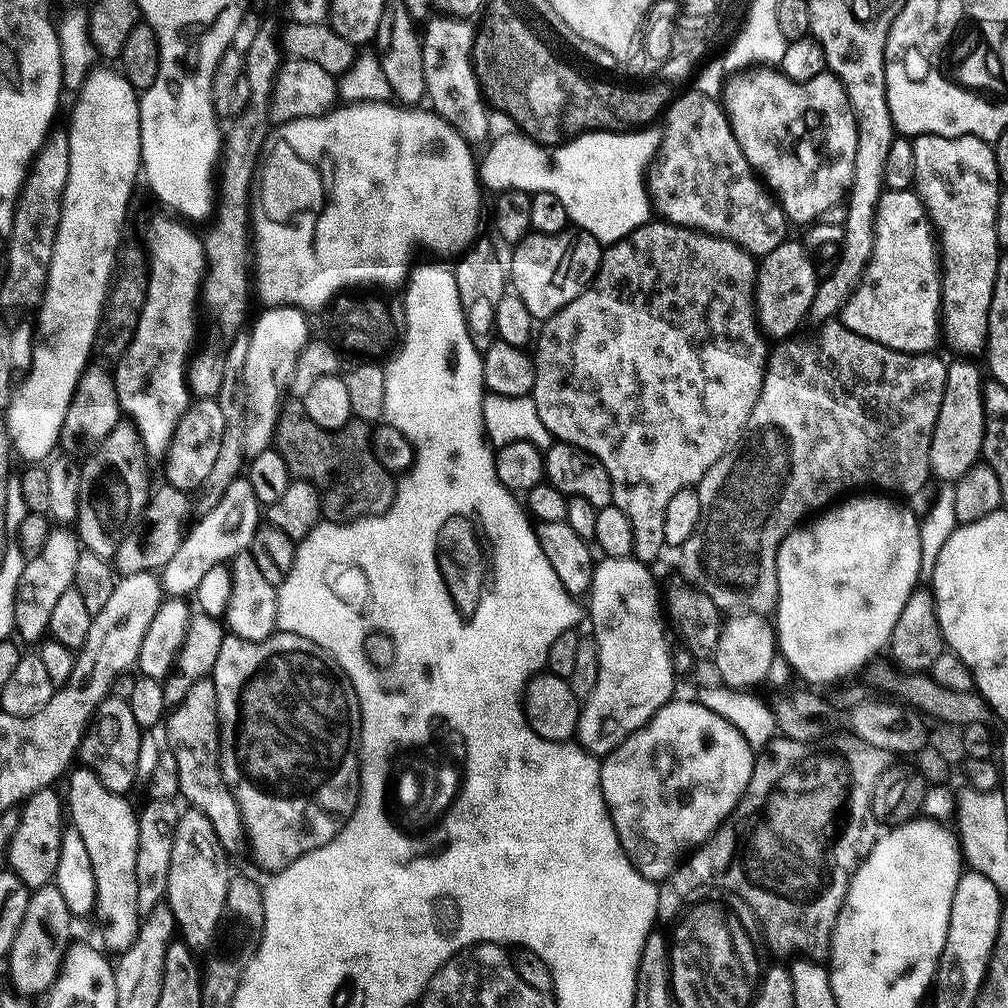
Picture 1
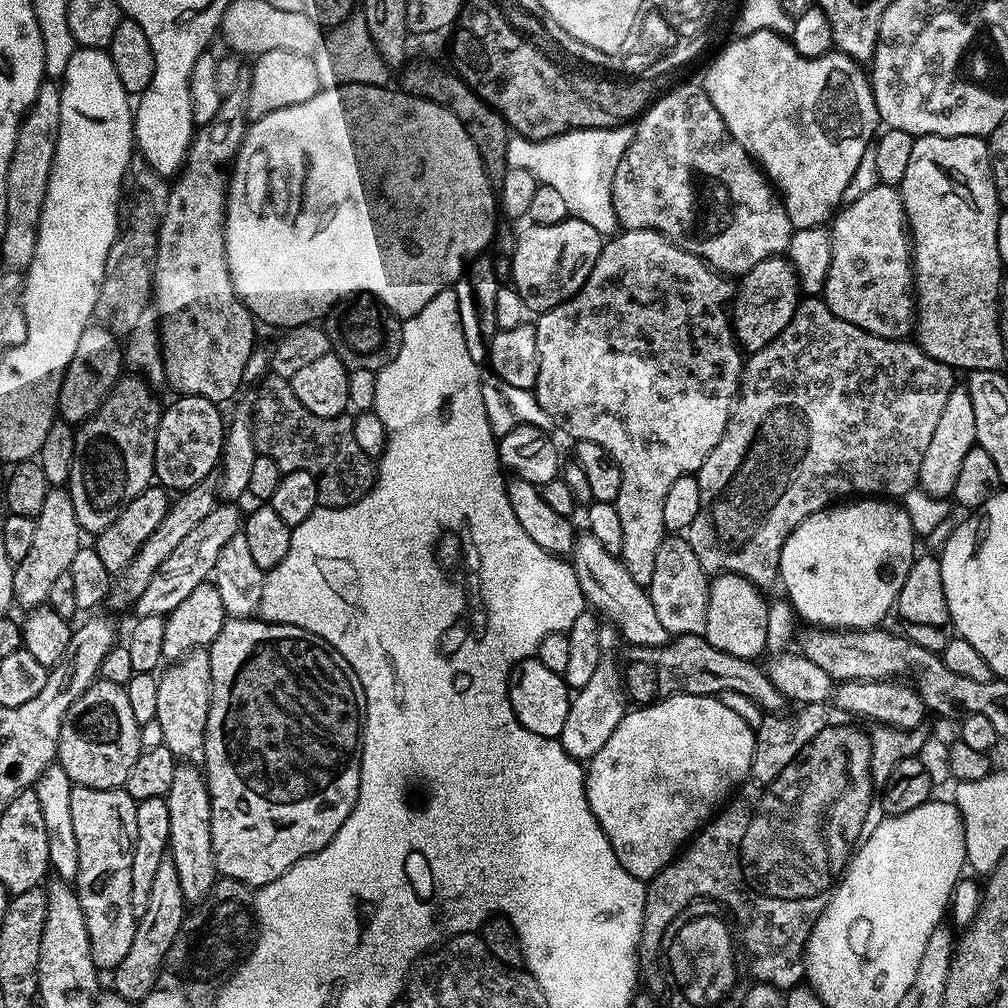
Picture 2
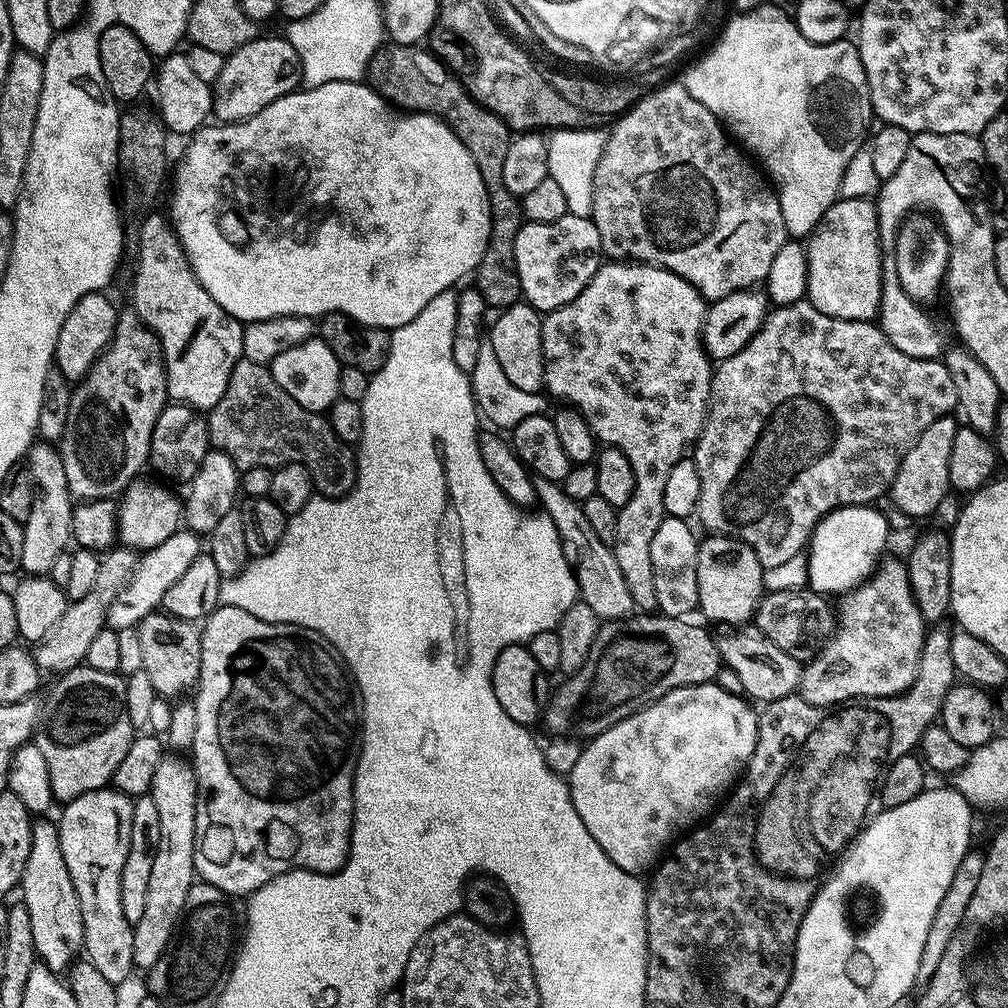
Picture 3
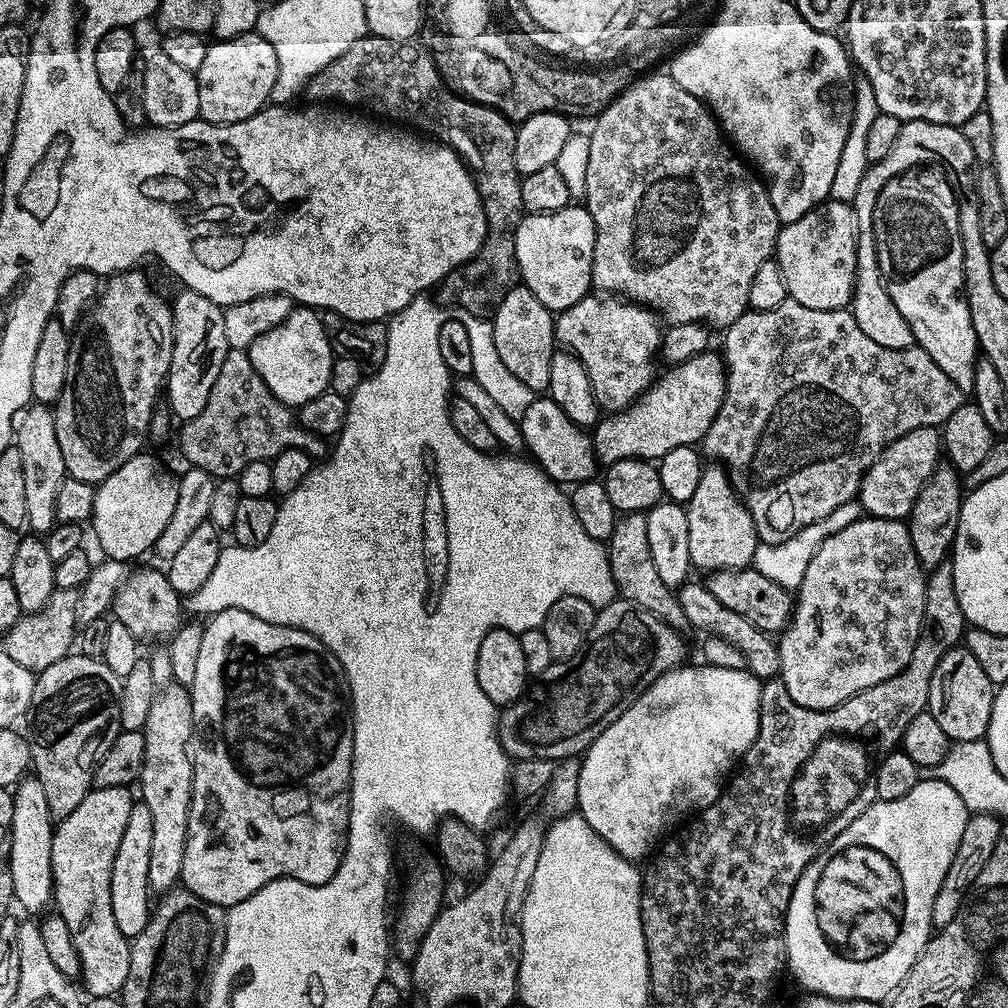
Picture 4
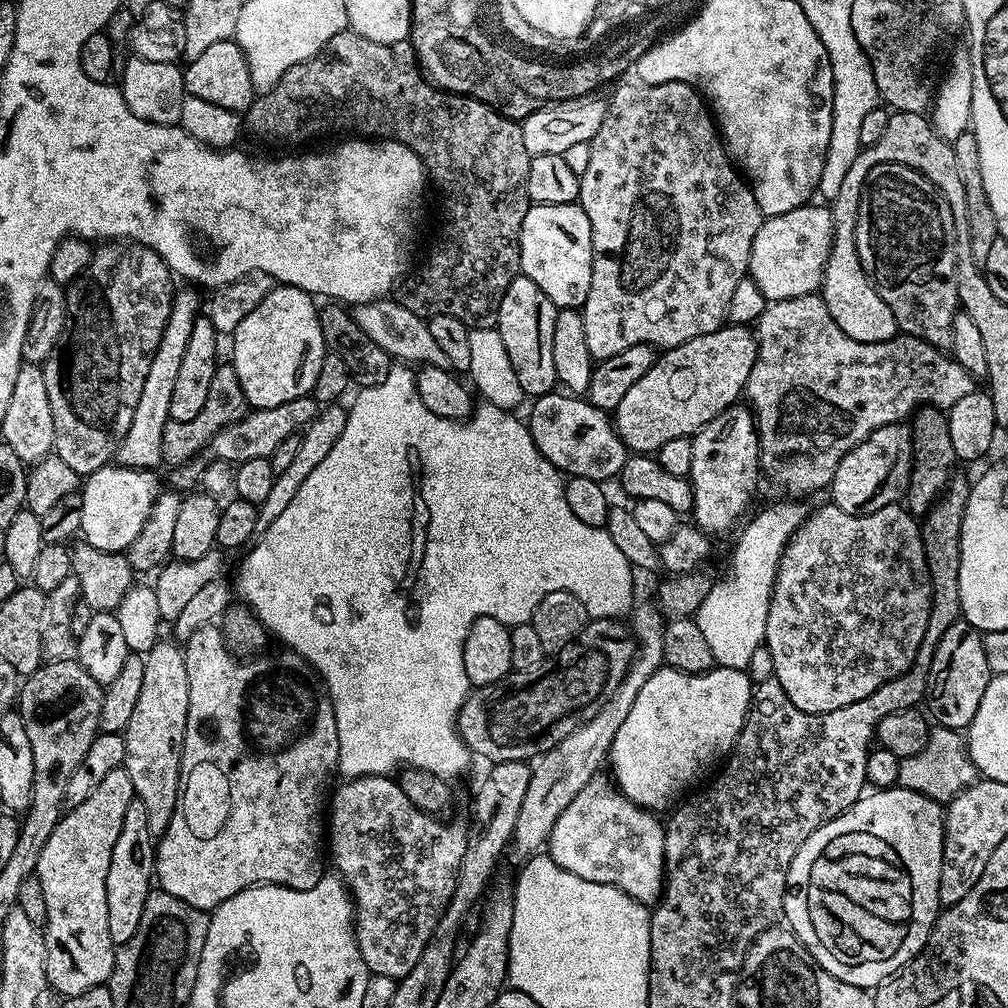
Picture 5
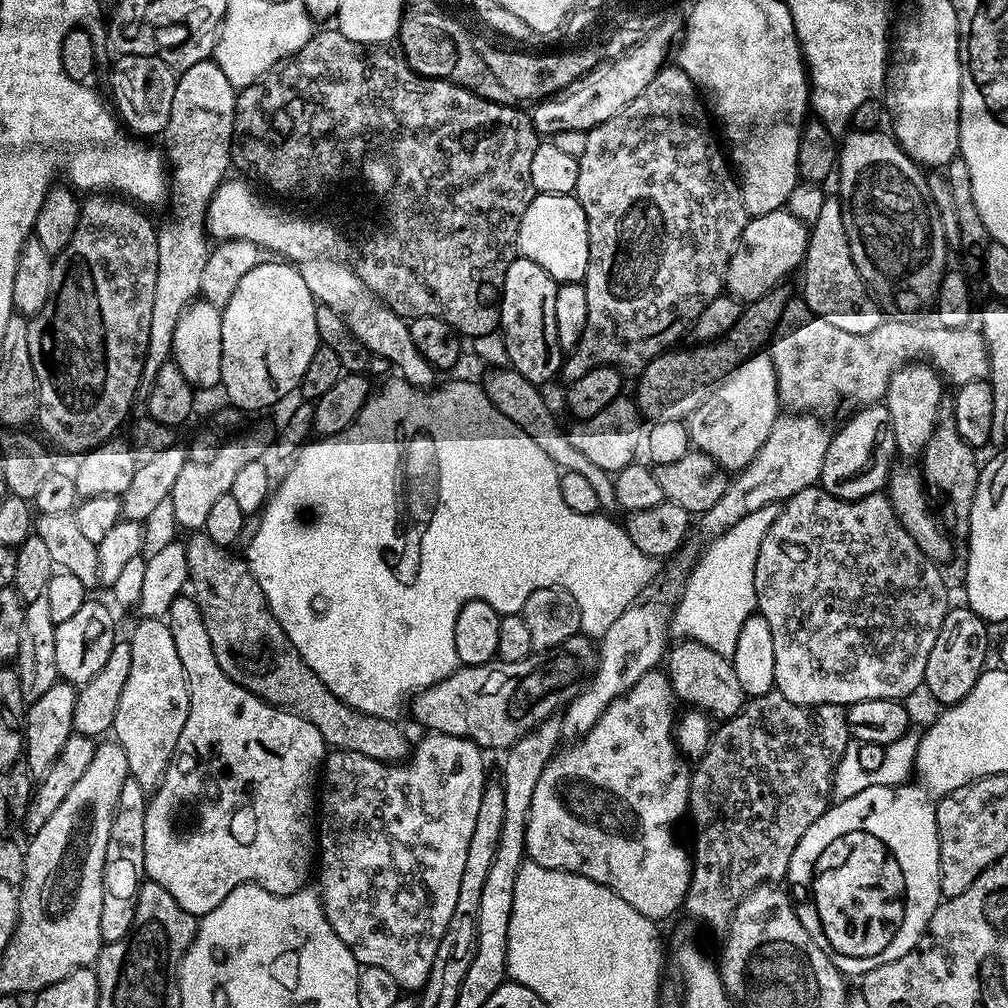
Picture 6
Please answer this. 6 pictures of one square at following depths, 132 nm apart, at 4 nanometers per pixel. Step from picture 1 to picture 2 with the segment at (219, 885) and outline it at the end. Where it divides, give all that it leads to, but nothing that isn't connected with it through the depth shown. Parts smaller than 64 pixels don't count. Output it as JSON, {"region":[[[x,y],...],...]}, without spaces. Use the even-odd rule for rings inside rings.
{"region":[[[177,763],[174,782],[164,797],[166,810],[170,810],[170,838],[168,851],[178,870],[178,882],[182,882],[182,894],[189,905],[195,906],[210,894],[218,879],[214,846],[210,834],[210,794],[208,782],[201,771],[190,763]]]}

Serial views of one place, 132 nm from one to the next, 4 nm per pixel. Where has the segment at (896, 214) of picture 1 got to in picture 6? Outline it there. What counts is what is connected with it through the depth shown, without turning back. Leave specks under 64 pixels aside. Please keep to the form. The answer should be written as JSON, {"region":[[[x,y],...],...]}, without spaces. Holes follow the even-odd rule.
{"region":[[[784,208],[751,217],[724,274],[727,295],[741,302],[751,302],[762,298],[772,288],[781,287],[784,279],[803,265],[809,231],[809,225],[794,218],[794,214]]]}

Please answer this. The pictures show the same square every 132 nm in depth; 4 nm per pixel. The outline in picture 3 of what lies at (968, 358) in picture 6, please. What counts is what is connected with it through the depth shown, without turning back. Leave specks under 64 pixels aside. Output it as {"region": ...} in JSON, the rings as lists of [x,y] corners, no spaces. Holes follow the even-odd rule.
{"region":[[[807,302],[791,304],[785,308],[773,307],[764,319],[764,325],[758,334],[754,334],[754,338],[750,338],[748,345],[738,350],[734,358],[726,358],[715,365],[708,416],[704,419],[704,428],[694,445],[694,459],[700,479],[698,517],[709,528],[709,533],[727,537],[734,533],[735,539],[749,544],[765,568],[782,566],[782,562],[790,562],[790,558],[805,551],[812,531],[825,514],[851,504],[871,505],[883,492],[885,495],[898,474],[898,466],[905,451],[926,431],[930,422],[955,413],[957,408],[954,381],[950,379],[950,370],[944,365],[943,359],[923,360],[902,354],[902,350],[892,345],[885,338],[884,331],[870,320],[830,318],[830,314],[822,314],[822,310]]]}

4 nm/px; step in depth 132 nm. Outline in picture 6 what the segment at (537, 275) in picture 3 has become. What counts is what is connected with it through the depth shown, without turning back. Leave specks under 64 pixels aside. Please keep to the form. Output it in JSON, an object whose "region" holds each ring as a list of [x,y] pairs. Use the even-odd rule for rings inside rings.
{"region":[[[545,192],[533,195],[526,214],[522,214],[518,252],[530,262],[538,262],[557,285],[581,283],[588,269],[588,223],[586,210],[575,195],[555,196]]]}

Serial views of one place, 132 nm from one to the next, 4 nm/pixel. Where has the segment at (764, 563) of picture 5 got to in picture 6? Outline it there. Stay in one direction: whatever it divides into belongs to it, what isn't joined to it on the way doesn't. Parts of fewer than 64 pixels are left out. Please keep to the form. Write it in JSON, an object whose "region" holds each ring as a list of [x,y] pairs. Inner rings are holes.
{"region":[[[781,505],[762,506],[754,514],[746,514],[730,530],[711,541],[712,544],[696,560],[684,581],[680,601],[672,614],[670,632],[673,637],[693,640],[702,648],[718,650],[718,654],[732,657],[738,646],[738,634],[748,616],[757,611],[754,594],[754,566],[758,562],[758,550],[766,530],[774,526]],[[690,624],[700,624],[700,633],[694,632]]]}

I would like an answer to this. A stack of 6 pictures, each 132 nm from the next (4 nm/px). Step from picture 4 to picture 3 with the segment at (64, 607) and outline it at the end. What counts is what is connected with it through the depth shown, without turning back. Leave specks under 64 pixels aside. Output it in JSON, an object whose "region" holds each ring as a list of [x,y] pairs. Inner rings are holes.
{"region":[[[125,546],[113,547],[101,559],[98,578],[94,586],[90,586],[90,594],[86,594],[86,598],[81,600],[71,601],[62,618],[58,618],[58,626],[54,626],[54,630],[50,630],[45,640],[35,645],[34,659],[41,673],[63,674],[84,664],[86,650],[90,650],[90,642],[94,642],[94,638],[98,638],[100,631],[106,627],[110,606],[114,598],[118,598],[118,594],[122,594],[122,590],[128,585],[128,580],[132,577],[137,563],[137,553]]]}

